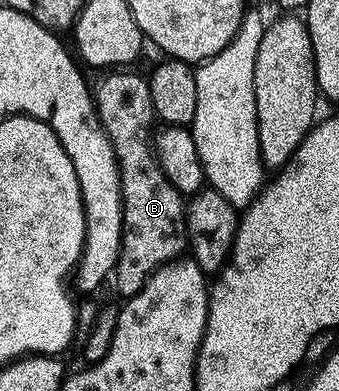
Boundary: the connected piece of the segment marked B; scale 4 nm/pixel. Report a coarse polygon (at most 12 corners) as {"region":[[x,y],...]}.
{"region":[[113,70],[97,116],[121,172],[122,297],[187,248],[157,161],[149,81]]}

